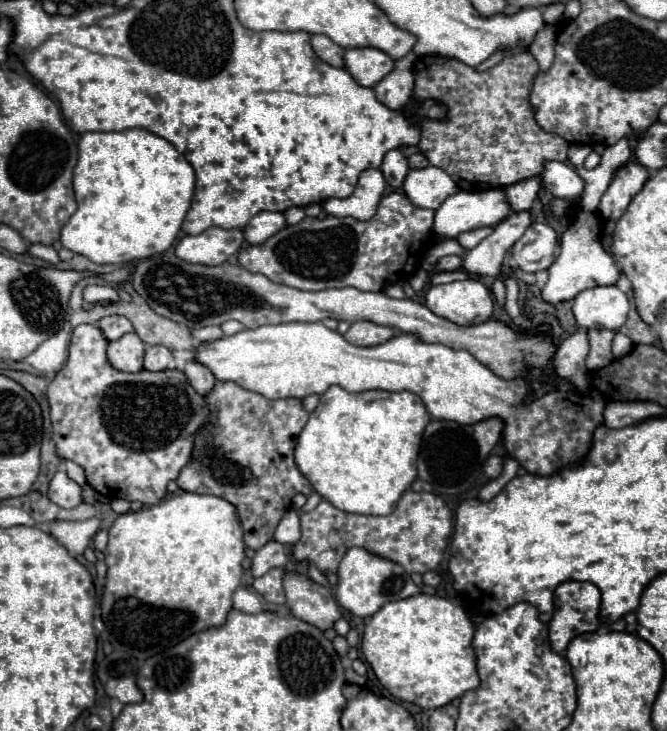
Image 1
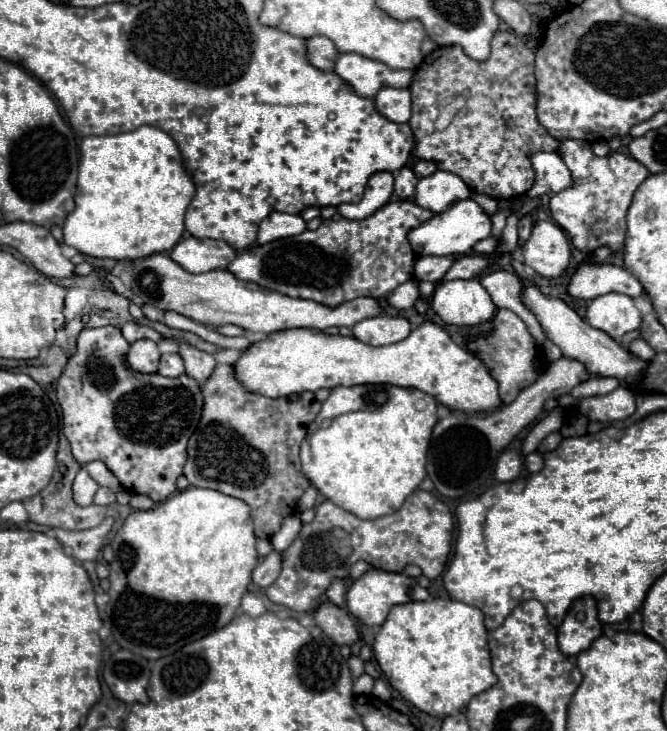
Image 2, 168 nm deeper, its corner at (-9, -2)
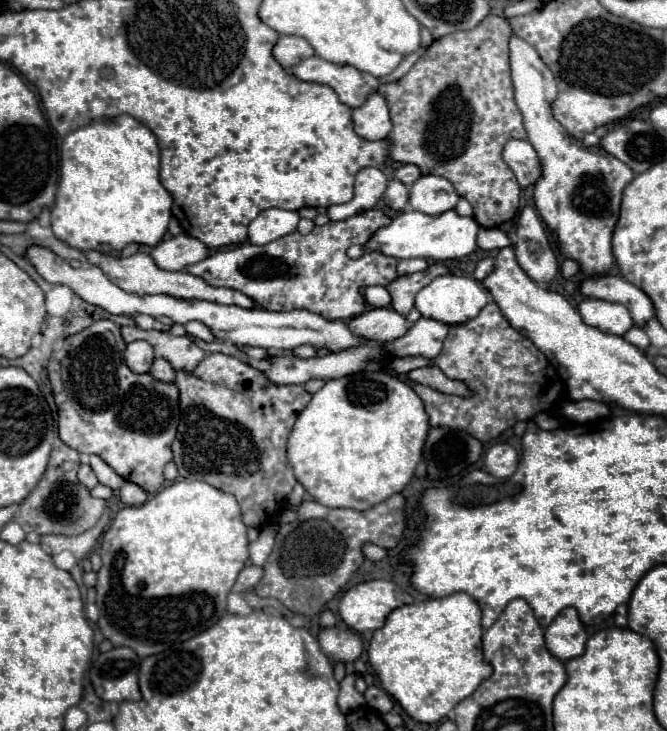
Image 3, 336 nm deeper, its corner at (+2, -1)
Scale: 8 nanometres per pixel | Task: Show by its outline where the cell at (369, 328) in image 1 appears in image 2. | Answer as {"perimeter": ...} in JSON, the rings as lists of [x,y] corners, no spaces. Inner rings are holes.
{"perimeter":[[[377,315],[371,319],[363,319],[353,327],[353,335],[367,345],[391,345],[405,339],[411,333],[409,321],[403,317]]]}

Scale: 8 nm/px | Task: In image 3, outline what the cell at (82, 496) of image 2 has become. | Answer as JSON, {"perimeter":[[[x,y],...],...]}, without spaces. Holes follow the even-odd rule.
{"perimeter":[[[82,464],[82,466],[80,466],[78,478],[80,478],[80,482],[82,482],[84,486],[88,486],[88,488],[94,488],[94,486],[98,484],[98,478],[96,478],[96,474],[92,472],[92,468],[90,468],[88,464]]]}

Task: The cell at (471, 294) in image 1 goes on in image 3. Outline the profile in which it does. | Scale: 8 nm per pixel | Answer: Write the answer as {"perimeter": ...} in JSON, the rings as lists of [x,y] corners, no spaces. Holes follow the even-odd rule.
{"perimeter":[[[452,274],[434,278],[416,296],[416,308],[424,318],[440,320],[446,324],[460,324],[460,322],[466,322],[468,318],[476,318],[476,314],[480,314],[480,310],[486,304],[488,304],[488,292],[480,282],[466,276],[452,276]]]}

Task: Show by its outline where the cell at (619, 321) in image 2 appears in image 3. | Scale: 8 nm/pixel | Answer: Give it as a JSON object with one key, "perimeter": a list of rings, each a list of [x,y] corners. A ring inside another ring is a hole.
{"perimeter":[[[586,298],[578,304],[578,312],[580,312],[584,324],[594,326],[594,328],[598,328],[600,332],[606,332],[606,334],[622,336],[634,326],[628,308],[622,306],[622,304]]]}

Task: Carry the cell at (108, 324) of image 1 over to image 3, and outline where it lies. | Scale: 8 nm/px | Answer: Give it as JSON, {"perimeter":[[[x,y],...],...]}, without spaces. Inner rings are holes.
{"perimeter":[[[124,326],[122,336],[126,342],[134,342],[134,340],[150,342],[156,356],[168,360],[174,366],[174,370],[192,372],[198,366],[198,362],[206,356],[204,350],[200,350],[188,336],[172,336],[168,332],[140,330],[134,326]]]}

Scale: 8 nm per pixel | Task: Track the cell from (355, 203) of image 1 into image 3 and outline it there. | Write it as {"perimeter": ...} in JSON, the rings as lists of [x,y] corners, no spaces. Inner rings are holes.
{"perimeter":[[[362,168],[356,174],[356,186],[354,186],[354,198],[346,204],[336,204],[328,208],[330,220],[344,220],[352,214],[360,214],[364,210],[370,210],[376,206],[376,202],[382,198],[384,190],[388,186],[388,178],[378,168]]]}

